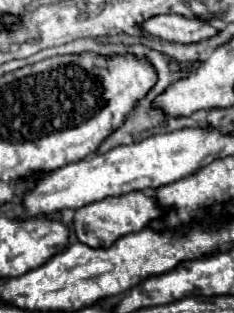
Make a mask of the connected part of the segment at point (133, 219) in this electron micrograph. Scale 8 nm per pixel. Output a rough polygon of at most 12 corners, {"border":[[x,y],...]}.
{"border":[[145,192],[77,208],[75,236],[93,248],[157,218]]}

